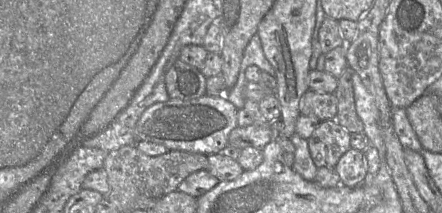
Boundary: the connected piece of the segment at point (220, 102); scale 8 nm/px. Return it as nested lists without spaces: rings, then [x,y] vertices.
[[[204,95],[193,100],[169,99],[148,107],[135,128],[137,142],[147,141],[179,150],[211,155],[220,153],[228,145],[230,133],[237,124],[238,109],[225,95]]]

